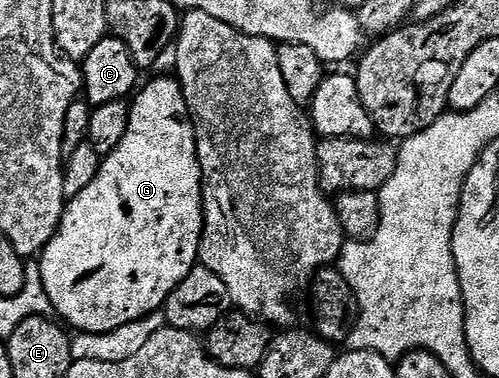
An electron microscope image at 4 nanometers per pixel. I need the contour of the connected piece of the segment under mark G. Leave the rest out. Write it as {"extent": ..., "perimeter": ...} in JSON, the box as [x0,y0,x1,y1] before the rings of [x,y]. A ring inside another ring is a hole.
{"extent":[38,77,204,334],"perimeter":[[[175,77],[152,79],[143,87],[144,84],[135,92],[131,100],[130,125],[126,137],[122,137],[122,141],[109,155],[103,156],[98,173],[94,181],[90,181],[84,194],[79,195],[77,199],[67,200],[64,216],[60,218],[60,226],[57,227],[52,240],[38,255],[42,285],[46,289],[46,297],[50,297],[53,312],[57,316],[60,314],[59,318],[69,328],[76,327],[74,329],[77,332],[104,334],[126,325],[127,322],[138,321],[154,311],[161,310],[168,299],[168,294],[191,273],[200,258],[200,238],[204,232],[204,181],[200,174],[200,161],[196,158],[196,128],[192,125],[192,116],[188,113],[179,79]]]}

